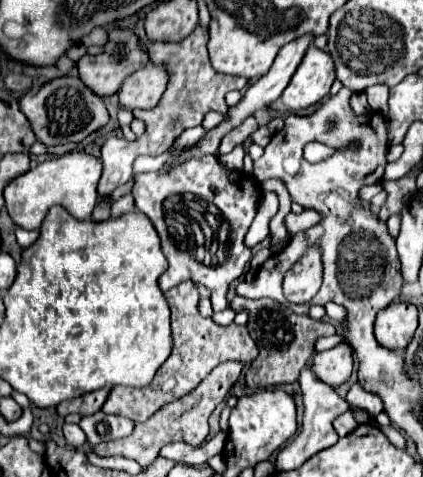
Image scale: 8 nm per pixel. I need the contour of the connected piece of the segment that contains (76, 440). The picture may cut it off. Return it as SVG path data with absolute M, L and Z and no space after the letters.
M65 424L65 426L63 426L63 434L65 434L67 444L73 446L73 448L81 448L81 446L87 442L83 430L81 430L77 424Z

